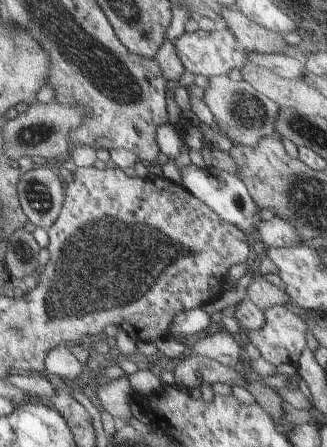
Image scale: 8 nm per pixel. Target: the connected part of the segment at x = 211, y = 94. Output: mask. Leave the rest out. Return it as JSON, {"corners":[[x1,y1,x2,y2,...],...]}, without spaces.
{"corners":[[228,74,211,76,209,87,204,91,203,101,214,115,215,121,223,136,242,146,254,148,262,137,275,134,275,121,279,106,258,92,246,80,231,80]]}

